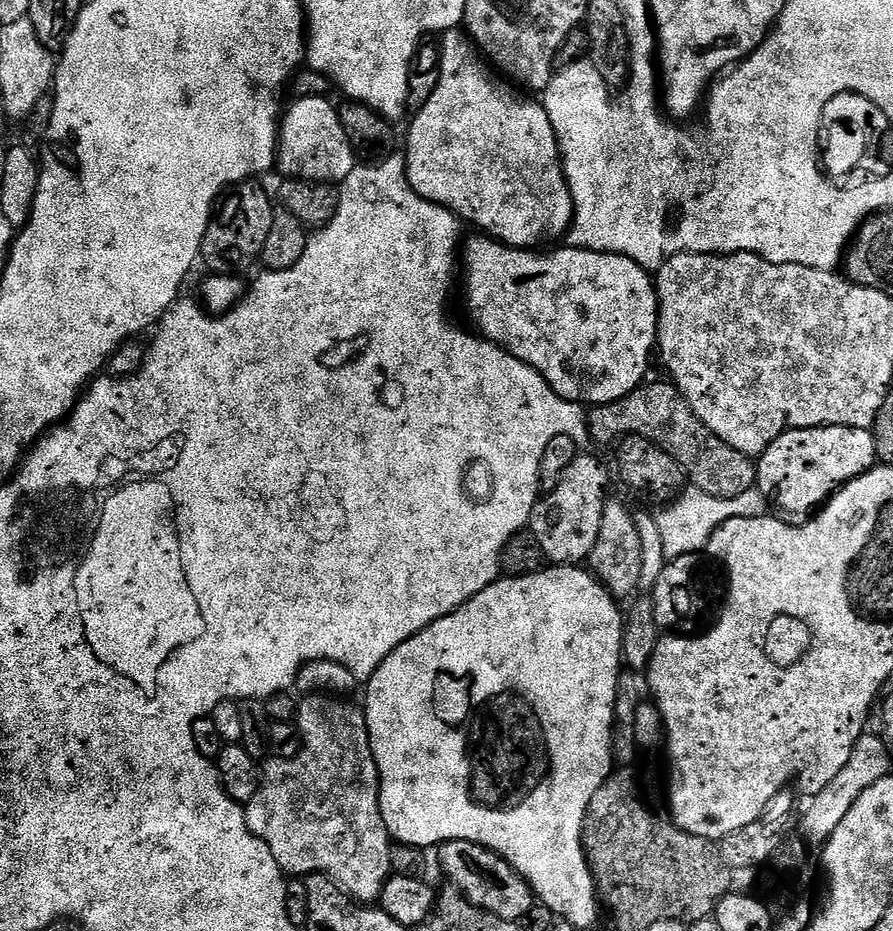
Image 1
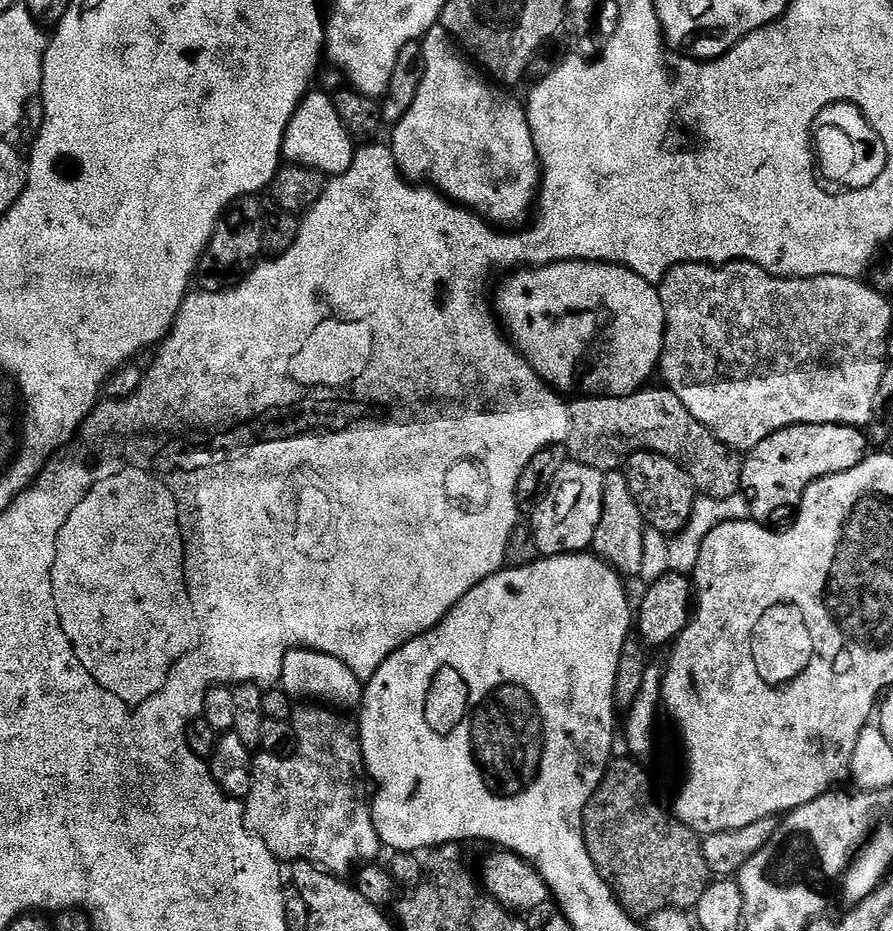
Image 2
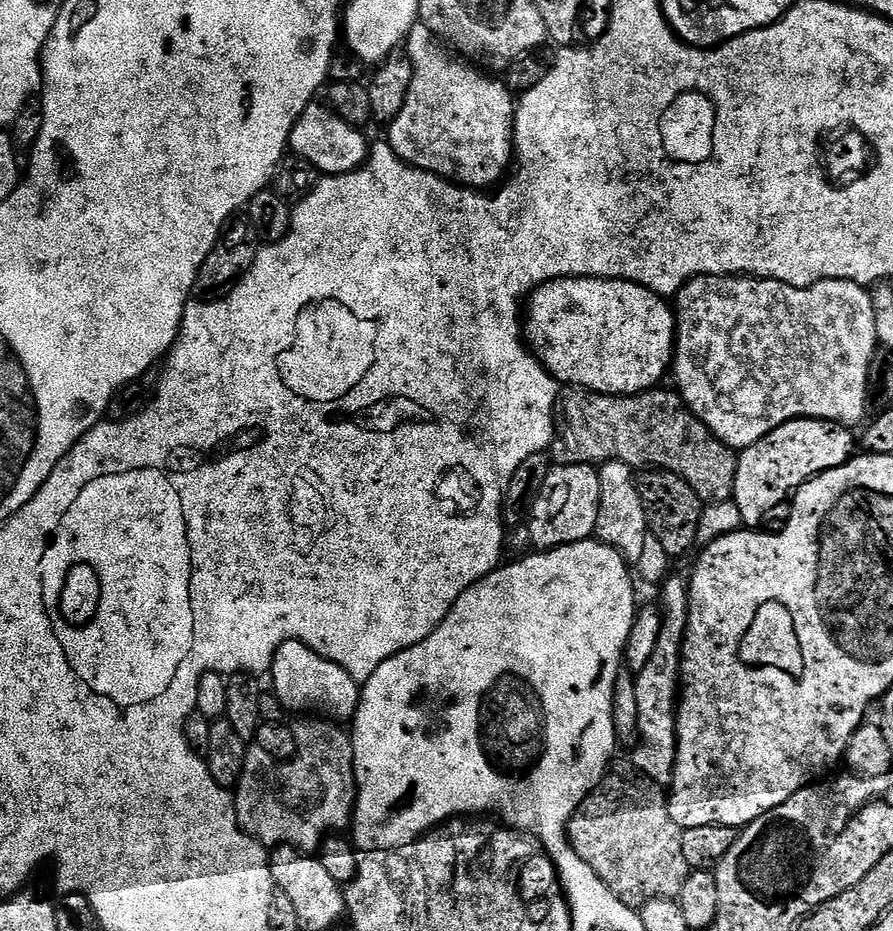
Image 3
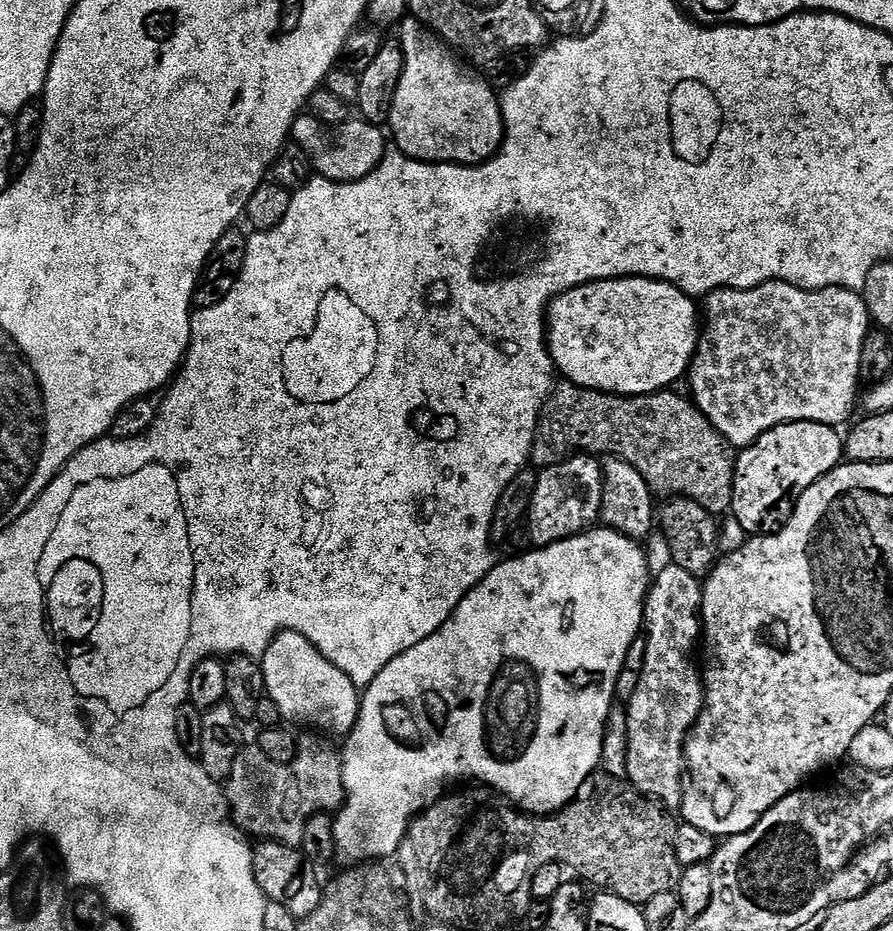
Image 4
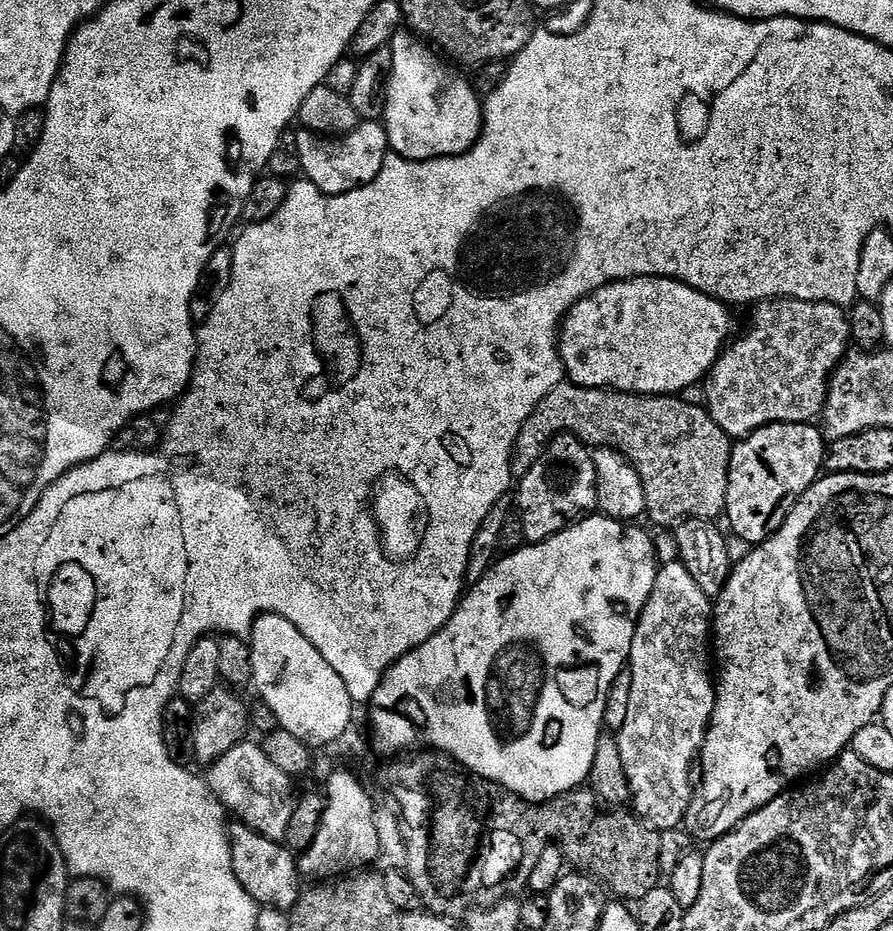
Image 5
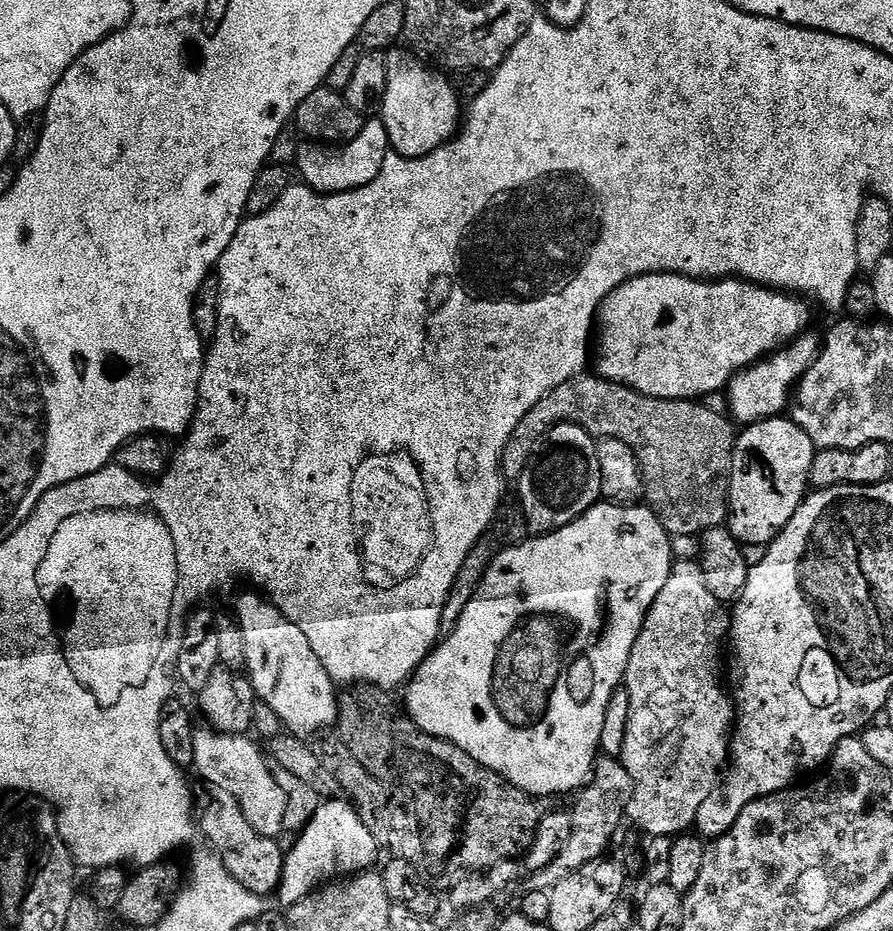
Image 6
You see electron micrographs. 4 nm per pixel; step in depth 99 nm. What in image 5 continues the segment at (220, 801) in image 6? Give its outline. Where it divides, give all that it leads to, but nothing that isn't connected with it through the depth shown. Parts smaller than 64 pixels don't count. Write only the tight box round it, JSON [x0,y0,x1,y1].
[231,822,302,913]

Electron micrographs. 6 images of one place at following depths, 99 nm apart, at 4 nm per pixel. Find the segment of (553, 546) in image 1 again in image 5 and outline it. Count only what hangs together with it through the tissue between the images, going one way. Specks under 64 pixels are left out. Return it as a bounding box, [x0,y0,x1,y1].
[518,434,596,544]

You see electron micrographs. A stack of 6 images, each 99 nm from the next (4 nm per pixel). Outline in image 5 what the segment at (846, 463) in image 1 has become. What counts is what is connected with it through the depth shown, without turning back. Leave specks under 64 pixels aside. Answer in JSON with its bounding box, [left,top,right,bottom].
[726,423,826,545]

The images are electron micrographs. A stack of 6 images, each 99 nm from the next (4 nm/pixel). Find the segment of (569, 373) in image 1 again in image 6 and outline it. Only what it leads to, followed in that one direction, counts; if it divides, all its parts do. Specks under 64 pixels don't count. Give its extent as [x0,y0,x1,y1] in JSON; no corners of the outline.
[598,272,812,400]

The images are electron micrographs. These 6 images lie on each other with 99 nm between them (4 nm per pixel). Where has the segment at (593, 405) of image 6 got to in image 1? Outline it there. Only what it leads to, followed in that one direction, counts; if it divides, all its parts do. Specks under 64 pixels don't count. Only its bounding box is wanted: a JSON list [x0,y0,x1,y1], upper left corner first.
[586,382,756,498]

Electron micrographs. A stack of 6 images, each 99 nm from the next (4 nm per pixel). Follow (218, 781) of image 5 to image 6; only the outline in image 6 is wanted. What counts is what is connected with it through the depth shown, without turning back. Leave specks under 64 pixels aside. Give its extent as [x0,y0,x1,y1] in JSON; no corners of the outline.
[194,726,287,837]

